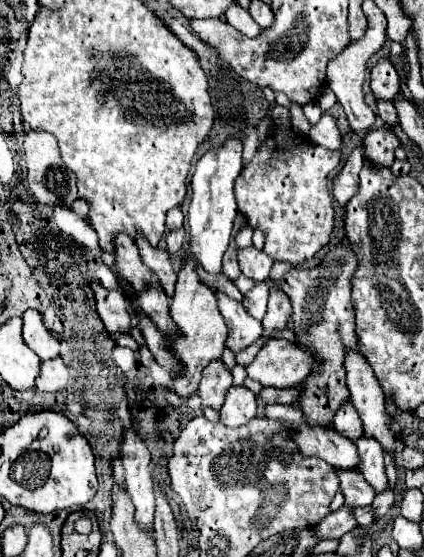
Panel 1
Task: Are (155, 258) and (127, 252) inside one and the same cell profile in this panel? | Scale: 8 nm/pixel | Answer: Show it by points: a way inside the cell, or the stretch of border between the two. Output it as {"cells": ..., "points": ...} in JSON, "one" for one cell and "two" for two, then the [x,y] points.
{"cells":"two","points":[[134,240],[135,245],[137,245],[139,253],[141,254],[141,259],[144,263],[144,266],[146,266],[148,270],[153,271],[155,279]]}

